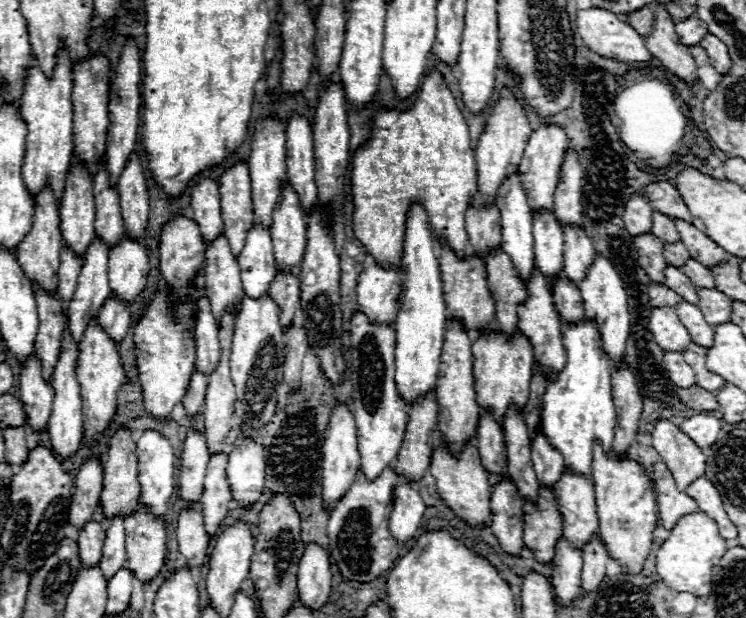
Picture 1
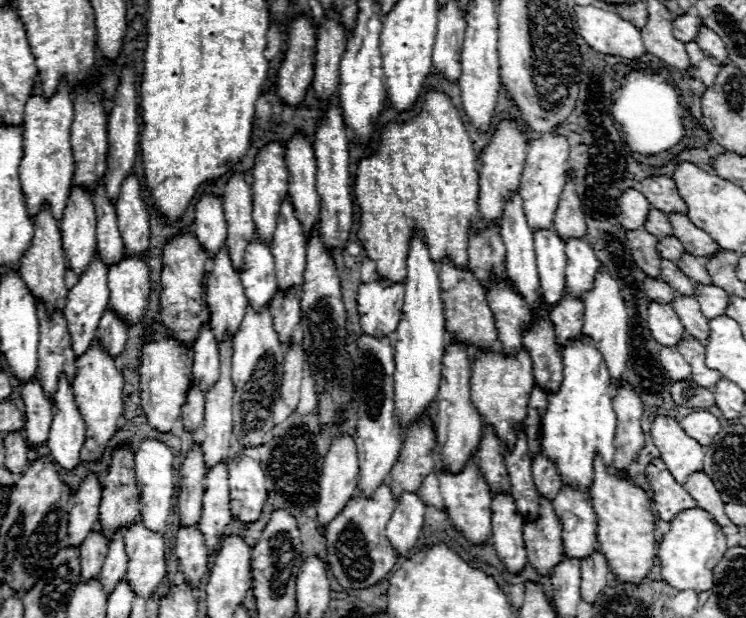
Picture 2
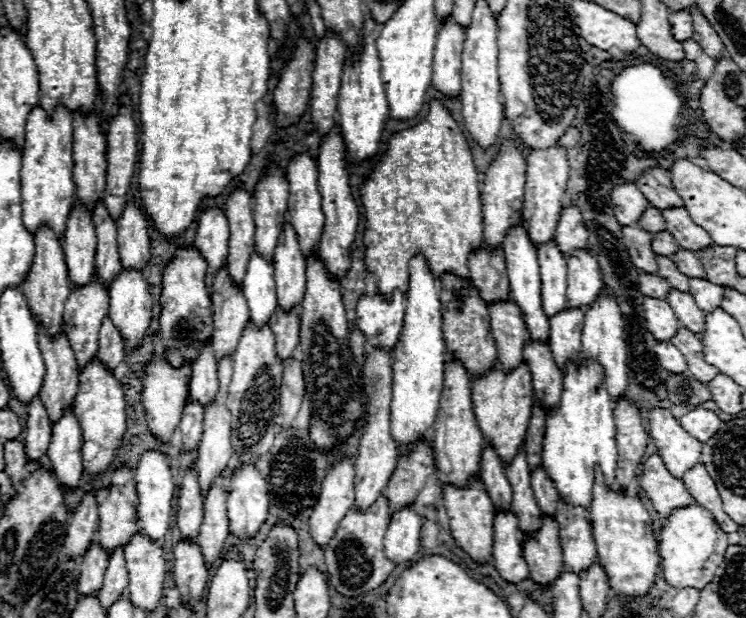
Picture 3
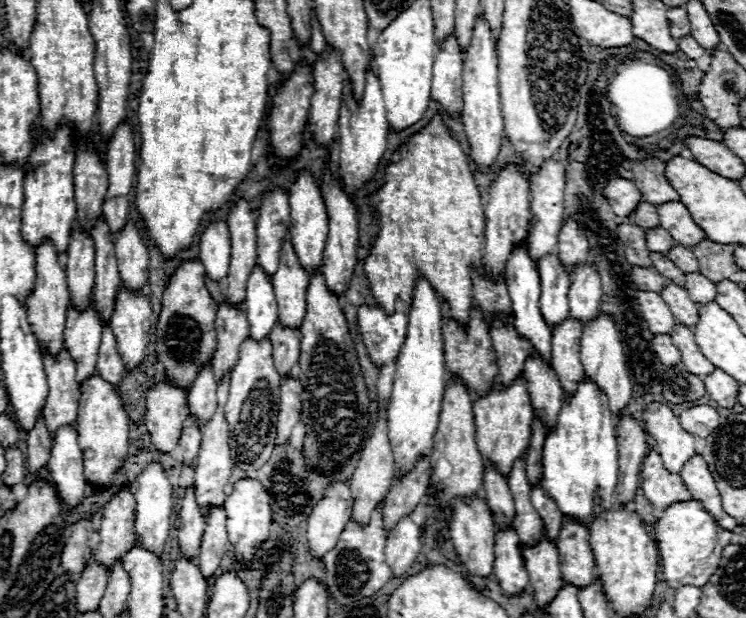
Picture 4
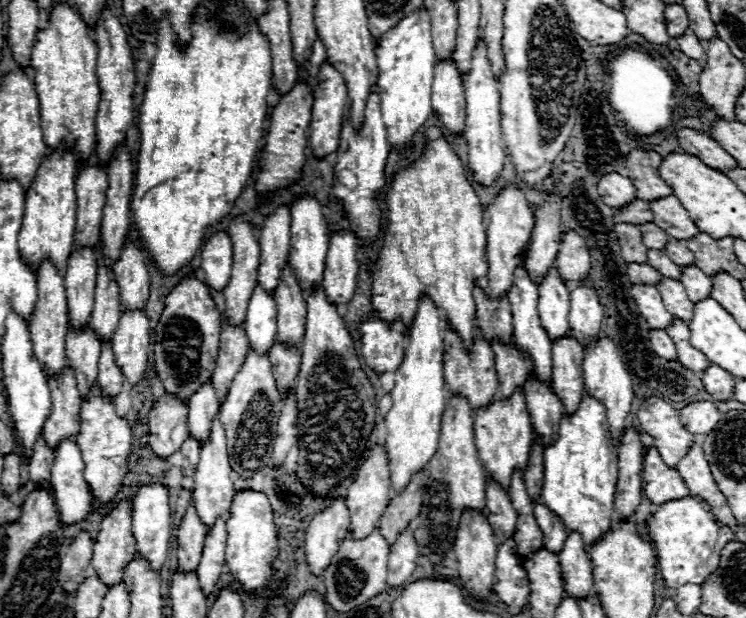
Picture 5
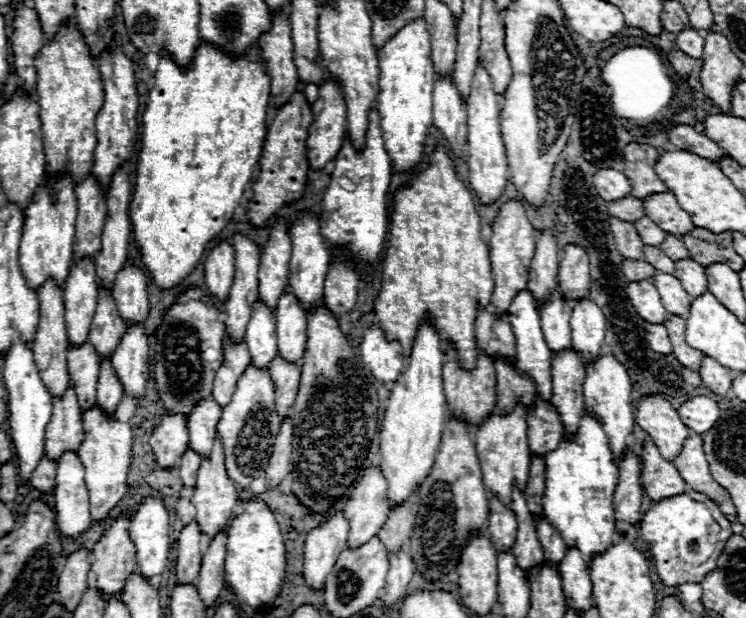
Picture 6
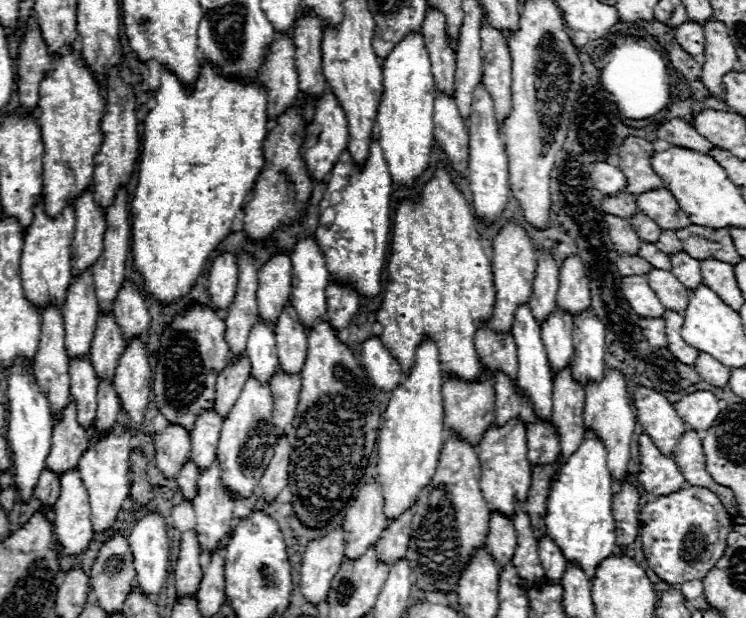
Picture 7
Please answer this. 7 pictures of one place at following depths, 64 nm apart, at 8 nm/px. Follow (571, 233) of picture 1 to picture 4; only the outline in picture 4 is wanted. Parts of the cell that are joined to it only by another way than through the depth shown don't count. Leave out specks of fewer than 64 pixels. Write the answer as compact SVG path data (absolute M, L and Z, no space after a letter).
M590 264L576 266L570 278L572 278L572 286L568 292L570 316L580 320L582 324L588 324L600 314L600 296L602 296L600 278Z

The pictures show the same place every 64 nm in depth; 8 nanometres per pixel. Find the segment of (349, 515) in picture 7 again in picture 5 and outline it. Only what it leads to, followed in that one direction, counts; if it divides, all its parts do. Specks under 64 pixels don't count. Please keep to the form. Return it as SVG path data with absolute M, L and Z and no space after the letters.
M376 446L370 456L364 460L364 464L356 472L356 480L348 488L348 512L350 512L350 532L352 536L364 538L368 536L374 528L378 528L380 518L384 514L384 508L390 504L392 498L392 488L390 488L390 472L388 472L388 458L384 452L384 446Z

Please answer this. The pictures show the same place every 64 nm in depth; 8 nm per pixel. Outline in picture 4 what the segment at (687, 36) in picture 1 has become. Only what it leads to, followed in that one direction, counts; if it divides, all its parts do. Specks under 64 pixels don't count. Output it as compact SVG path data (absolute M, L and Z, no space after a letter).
M668 8L668 22L670 22L670 32L674 38L682 38L690 34L690 20L686 8Z

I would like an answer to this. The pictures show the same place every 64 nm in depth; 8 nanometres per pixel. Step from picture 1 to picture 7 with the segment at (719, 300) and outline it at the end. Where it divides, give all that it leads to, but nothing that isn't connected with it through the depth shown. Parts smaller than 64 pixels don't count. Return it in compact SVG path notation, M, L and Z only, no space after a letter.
M674 252L674 254L670 254L670 260L672 260L672 272L674 272L674 276L688 290L696 288L702 282L698 260L694 260L692 256L688 256L686 252Z

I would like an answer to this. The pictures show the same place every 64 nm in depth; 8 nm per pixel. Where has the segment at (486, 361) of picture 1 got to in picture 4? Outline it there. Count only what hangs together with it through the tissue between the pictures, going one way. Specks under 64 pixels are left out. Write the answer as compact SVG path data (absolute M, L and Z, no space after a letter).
M520 376L512 382L508 390L494 386L484 398L474 402L474 422L476 422L476 444L484 460L492 462L494 468L508 478L508 472L512 470L512 464L518 458L524 458L528 440L532 436L532 420L534 412L530 406L530 396L526 390L526 380Z

